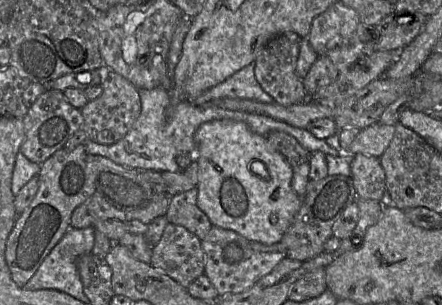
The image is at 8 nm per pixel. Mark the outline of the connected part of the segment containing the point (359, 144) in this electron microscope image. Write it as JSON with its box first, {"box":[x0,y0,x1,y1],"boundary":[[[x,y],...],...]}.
{"box":[341,122,395,159],"boundary":[[[376,122],[360,130],[348,149],[341,149],[341,156],[361,153],[378,159],[389,146],[395,130],[394,125]]]}

